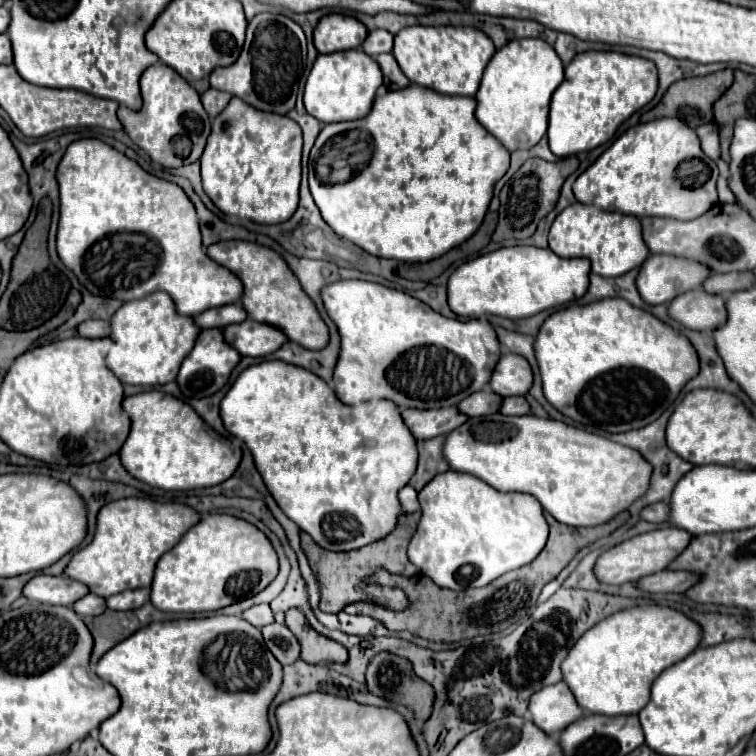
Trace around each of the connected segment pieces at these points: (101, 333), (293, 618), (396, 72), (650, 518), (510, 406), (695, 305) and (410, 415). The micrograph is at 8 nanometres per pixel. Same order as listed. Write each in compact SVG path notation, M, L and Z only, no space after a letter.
M84 321L76 327L78 335L80 337L86 337L86 339L102 339L102 337L108 337L110 335L110 323L108 321Z
M290 609L286 613L286 625L288 629L296 635L302 651L300 659L306 663L346 663L348 661L348 651L322 635L318 635L304 619L304 615L298 609Z
M392 53L378 55L376 61L378 61L378 65L380 65L382 73L384 73L384 87L386 87L388 91L404 89L404 87L410 85L410 81L402 75L402 71L400 71L400 67L398 67L398 63L396 63L396 59L394 59Z
M660 501L660 503L654 503L652 507L644 507L640 517L648 523L664 523L668 519L668 503Z
M506 397L502 401L500 413L504 413L504 415L526 415L526 413L530 413L530 405L524 397Z
M694 289L672 299L668 303L668 315L694 331L714 331L726 321L724 299L708 295L704 289Z
M444 407L428 411L404 409L402 419L416 439L432 439L438 435L448 435L450 431L460 427L468 417L464 417L464 413L460 413L456 407Z

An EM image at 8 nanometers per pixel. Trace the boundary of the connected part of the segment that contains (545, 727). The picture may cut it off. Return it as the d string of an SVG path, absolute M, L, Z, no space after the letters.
M564 681L542 687L532 695L528 705L528 715L532 723L542 729L546 735L558 735L568 723L574 723L582 717L572 691Z

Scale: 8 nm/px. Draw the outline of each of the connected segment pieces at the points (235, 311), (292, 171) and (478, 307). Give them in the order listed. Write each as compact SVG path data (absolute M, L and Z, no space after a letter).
M232 303L232 305L226 305L226 307L210 309L210 311L196 315L194 323L196 323L198 329L214 329L214 327L220 329L220 327L244 321L244 319L246 319L246 311L238 303Z
M234 97L214 119L212 133L200 157L202 187L210 201L226 215L262 225L288 221L298 207L302 131L284 115L264 113Z
M504 247L462 263L450 275L448 305L460 317L498 315L524 319L580 299L588 289L588 275L588 259L562 259L550 249L538 247Z

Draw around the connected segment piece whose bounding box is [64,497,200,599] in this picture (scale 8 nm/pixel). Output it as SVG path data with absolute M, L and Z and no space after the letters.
M138 497L112 501L104 505L96 517L92 543L72 555L64 575L84 583L90 587L90 593L104 599L126 589L150 587L158 559L198 521L200 515L180 503L158 503Z

